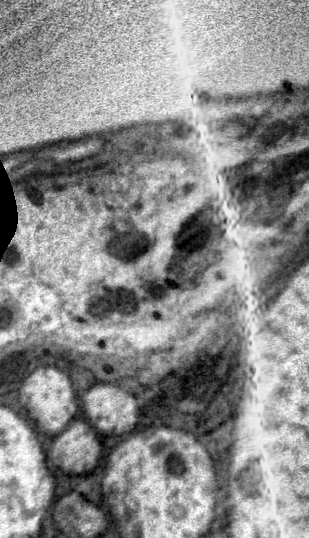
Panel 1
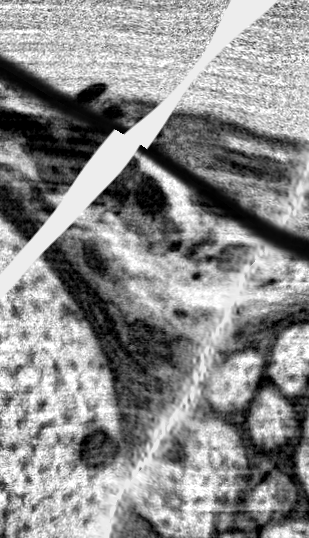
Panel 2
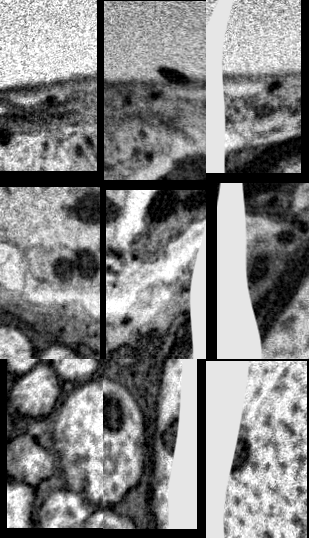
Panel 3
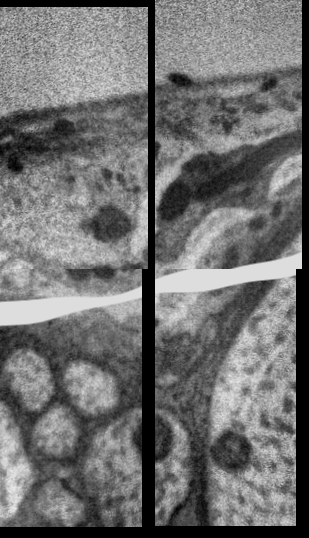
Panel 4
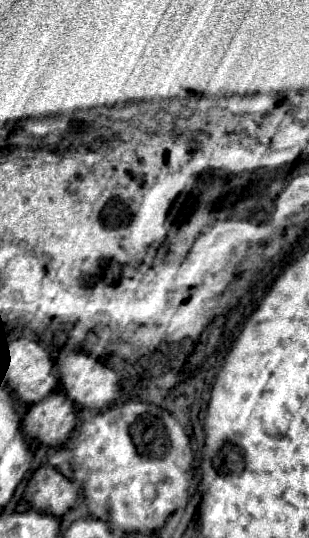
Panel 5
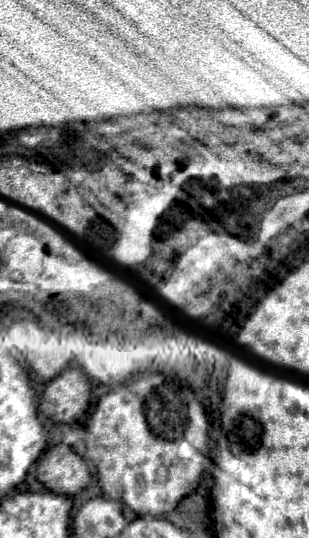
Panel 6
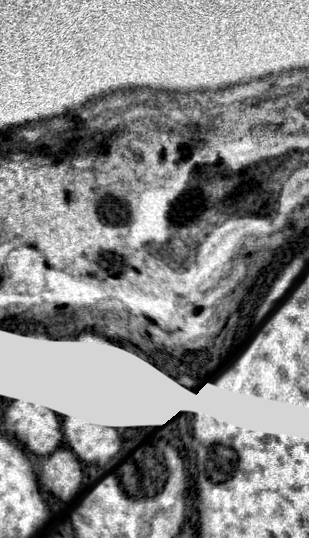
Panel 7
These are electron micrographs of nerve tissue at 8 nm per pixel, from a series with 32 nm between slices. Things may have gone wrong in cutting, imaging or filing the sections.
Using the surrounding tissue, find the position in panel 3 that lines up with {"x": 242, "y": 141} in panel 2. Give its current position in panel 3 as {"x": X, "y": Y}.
{"x": 57, "y": 93}

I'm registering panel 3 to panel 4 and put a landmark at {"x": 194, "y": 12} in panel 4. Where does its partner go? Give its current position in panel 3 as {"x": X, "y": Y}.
{"x": 196, "y": 10}

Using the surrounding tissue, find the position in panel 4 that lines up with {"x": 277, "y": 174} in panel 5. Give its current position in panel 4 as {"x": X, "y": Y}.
{"x": 266, "y": 154}

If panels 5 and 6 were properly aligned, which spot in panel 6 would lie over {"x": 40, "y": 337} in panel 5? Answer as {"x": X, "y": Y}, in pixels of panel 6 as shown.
{"x": 40, "y": 317}

